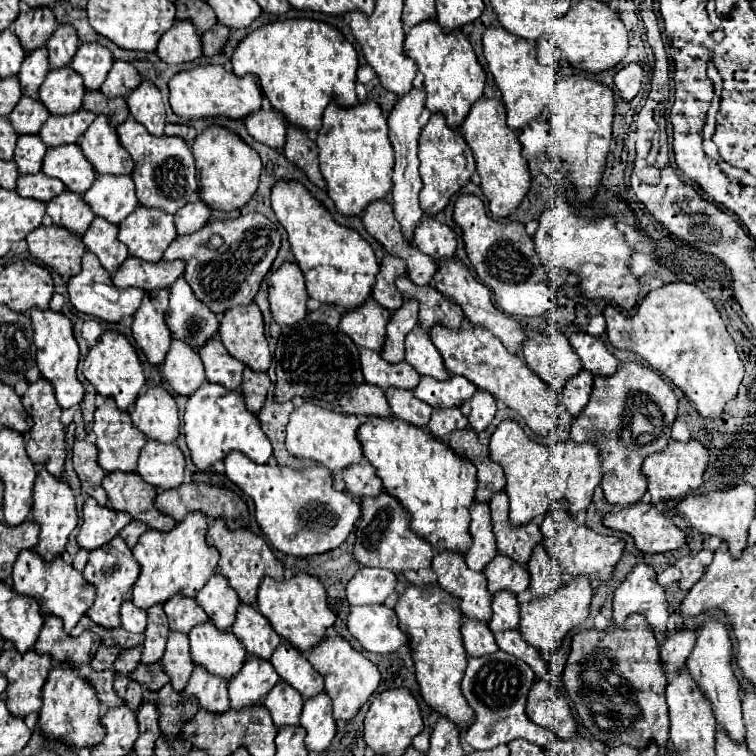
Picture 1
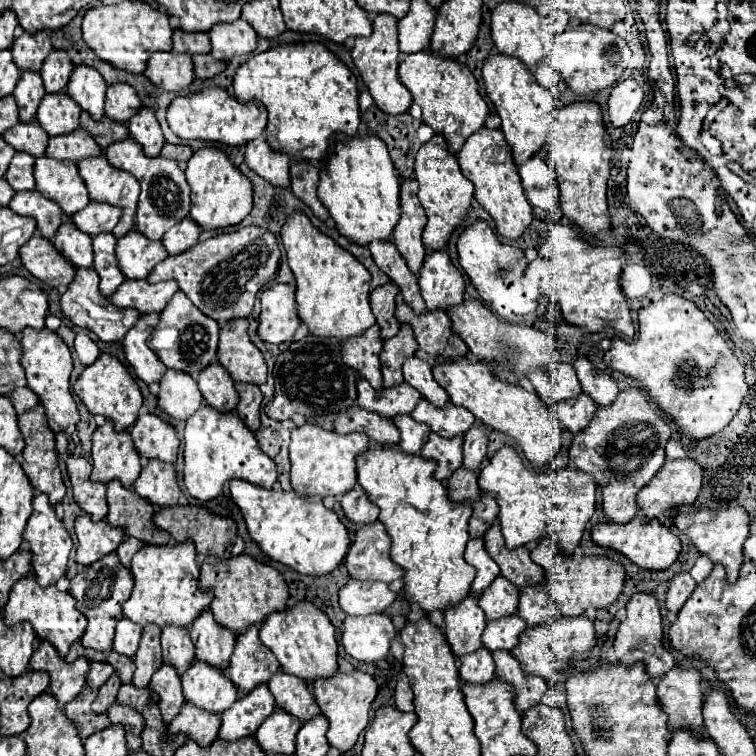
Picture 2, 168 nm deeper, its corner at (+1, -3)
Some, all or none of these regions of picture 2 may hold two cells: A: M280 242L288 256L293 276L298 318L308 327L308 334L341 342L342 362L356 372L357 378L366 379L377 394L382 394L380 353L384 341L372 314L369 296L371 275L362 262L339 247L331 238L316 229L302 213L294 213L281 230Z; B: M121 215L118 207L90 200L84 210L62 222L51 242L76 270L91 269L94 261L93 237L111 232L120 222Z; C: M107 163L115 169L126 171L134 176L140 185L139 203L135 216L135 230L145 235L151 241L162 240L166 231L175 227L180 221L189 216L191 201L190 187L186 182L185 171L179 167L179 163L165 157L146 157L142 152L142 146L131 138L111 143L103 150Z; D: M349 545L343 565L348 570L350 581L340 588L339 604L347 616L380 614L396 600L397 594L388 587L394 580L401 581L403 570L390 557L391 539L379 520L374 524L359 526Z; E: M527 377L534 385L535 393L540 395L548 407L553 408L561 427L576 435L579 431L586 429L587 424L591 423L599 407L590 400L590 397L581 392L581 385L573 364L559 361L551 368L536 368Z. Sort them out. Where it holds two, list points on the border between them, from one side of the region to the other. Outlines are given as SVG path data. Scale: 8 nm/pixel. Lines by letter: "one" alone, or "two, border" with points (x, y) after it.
A: two, border (375, 325), (370, 326), (357, 337), (350, 337), (341, 342)
B: two, border (72, 219), (73, 224), (79, 230), (84, 231), (92, 238)
C: one
D: two, border (350, 578), (362, 581), (382, 580), (388, 584)
E: two, border (580, 393), (573, 398), (559, 402), (553, 408)

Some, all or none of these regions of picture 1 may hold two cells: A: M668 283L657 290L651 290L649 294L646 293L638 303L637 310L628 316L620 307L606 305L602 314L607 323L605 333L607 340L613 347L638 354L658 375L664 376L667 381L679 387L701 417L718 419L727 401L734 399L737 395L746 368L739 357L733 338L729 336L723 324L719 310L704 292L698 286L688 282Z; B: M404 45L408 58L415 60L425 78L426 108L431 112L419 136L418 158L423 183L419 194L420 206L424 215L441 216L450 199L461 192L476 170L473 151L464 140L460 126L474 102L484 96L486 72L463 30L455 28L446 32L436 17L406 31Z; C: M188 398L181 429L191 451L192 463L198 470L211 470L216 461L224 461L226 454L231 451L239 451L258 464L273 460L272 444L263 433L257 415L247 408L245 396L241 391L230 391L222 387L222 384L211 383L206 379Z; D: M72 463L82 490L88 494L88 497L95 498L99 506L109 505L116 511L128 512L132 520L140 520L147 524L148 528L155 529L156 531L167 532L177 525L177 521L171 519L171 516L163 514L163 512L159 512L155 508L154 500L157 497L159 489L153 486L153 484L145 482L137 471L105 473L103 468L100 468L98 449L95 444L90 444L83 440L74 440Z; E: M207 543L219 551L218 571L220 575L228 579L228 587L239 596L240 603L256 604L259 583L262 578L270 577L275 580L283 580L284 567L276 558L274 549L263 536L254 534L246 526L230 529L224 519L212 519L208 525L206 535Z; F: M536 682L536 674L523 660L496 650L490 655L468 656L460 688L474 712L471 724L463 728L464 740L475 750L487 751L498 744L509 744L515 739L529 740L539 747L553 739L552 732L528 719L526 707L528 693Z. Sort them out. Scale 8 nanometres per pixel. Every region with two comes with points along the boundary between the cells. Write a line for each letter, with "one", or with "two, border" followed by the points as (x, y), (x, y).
A: one
B: two, border (431, 113), (439, 111), (449, 126), (459, 129)
C: one
D: two, border (106, 473), (102, 477), (101, 485), (109, 504)
E: one
F: one

